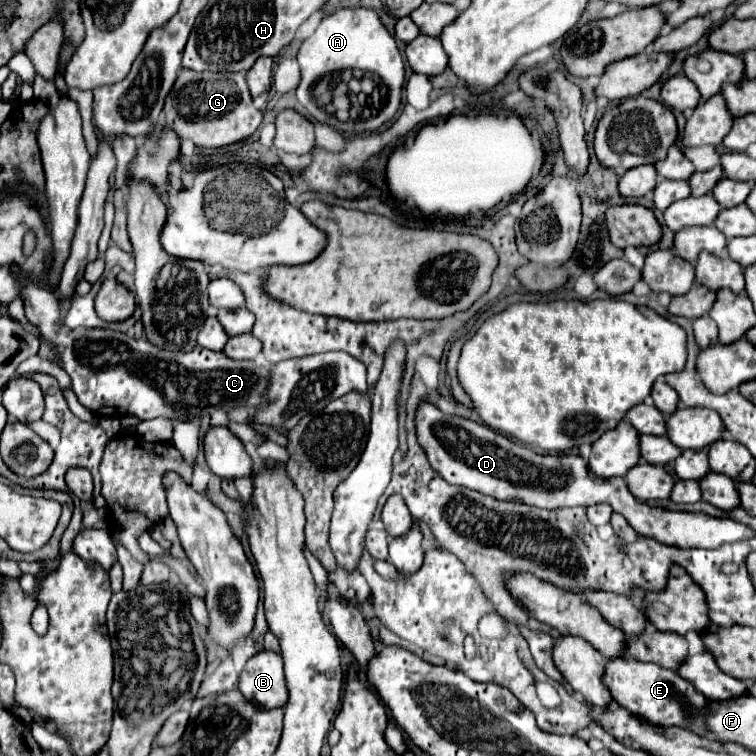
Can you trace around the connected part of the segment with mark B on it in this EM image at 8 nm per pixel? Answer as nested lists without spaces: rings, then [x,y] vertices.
[[[268,650],[252,656],[240,674],[240,692],[264,710],[282,708],[288,702],[286,688],[280,654]]]

